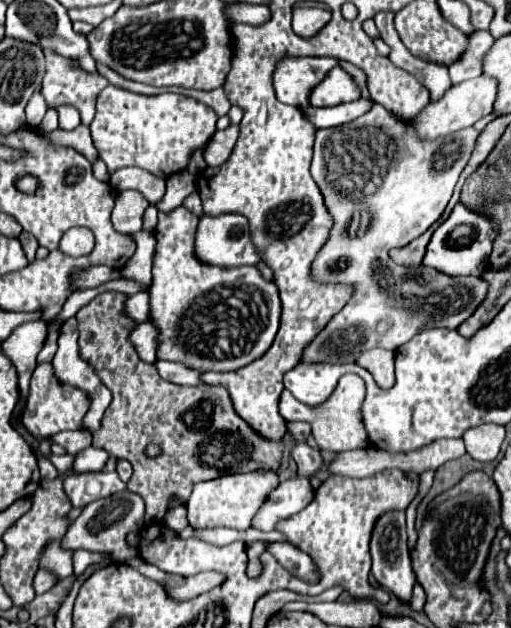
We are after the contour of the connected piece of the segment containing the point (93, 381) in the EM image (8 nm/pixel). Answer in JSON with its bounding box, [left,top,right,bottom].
[52,317,110,431]

